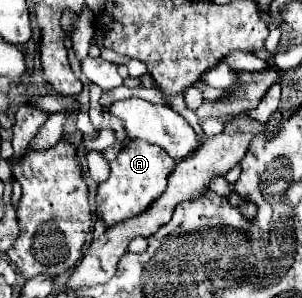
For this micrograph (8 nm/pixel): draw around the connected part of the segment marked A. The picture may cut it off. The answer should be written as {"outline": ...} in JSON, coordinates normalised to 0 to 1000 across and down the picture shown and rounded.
{"outline":[[[440,466],[394,520],[368,540],[368,587],[354,607],[321,621],[321,735],[354,762],[414,742],[427,728],[460,721],[487,701],[553,628],[553,594],[573,574],[573,534],[560,534],[553,507],[520,487],[480,480],[467,466]]]}

